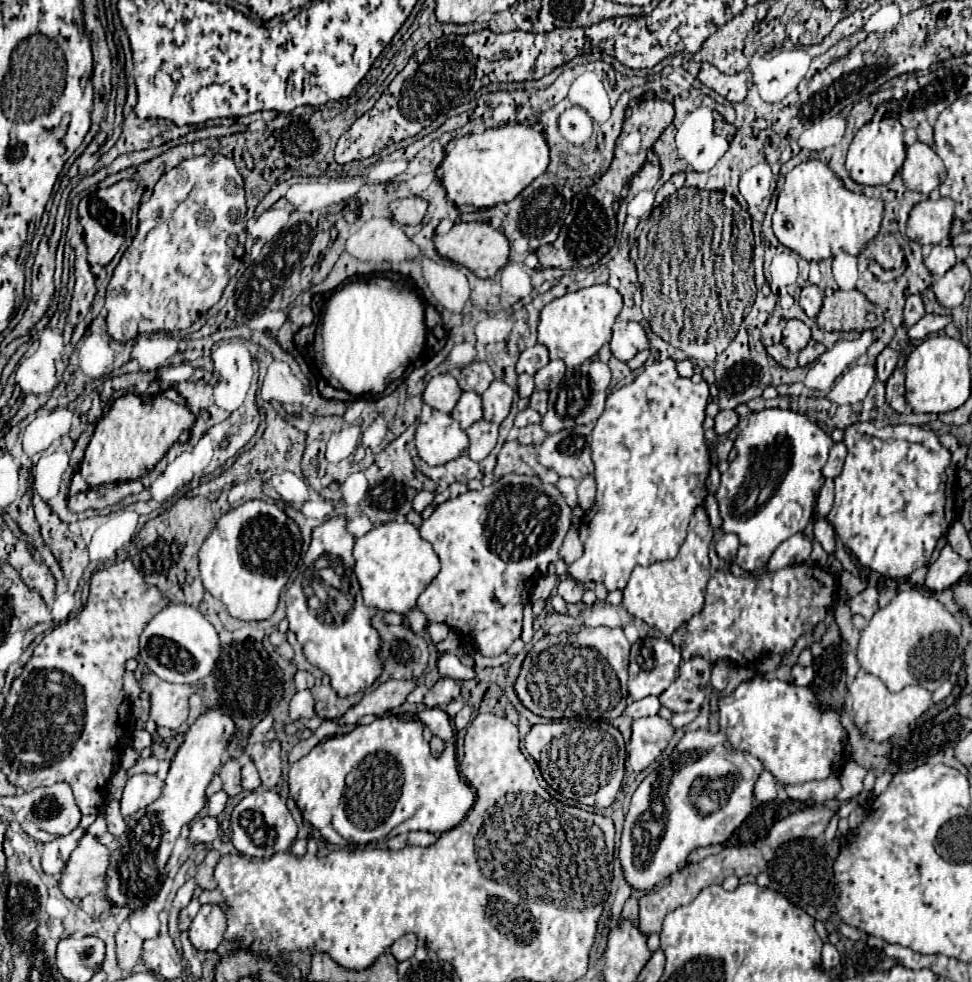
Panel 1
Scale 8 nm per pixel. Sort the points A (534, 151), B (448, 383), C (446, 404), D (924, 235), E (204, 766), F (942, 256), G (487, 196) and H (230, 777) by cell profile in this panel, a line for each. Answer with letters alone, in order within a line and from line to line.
A G
B C
D
E
F
H

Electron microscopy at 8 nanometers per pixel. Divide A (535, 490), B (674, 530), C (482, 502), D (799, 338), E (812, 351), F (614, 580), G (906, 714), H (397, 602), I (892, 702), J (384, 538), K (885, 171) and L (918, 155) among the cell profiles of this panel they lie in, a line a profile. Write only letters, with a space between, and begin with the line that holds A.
A C
B F
D
E
G I
H J
K
L

